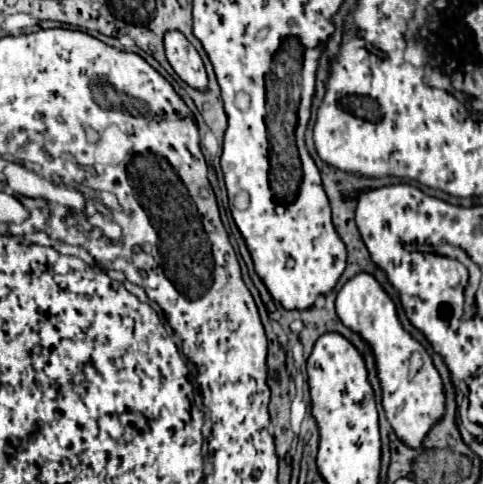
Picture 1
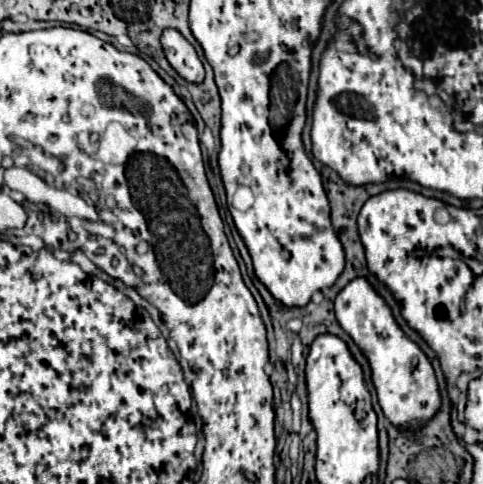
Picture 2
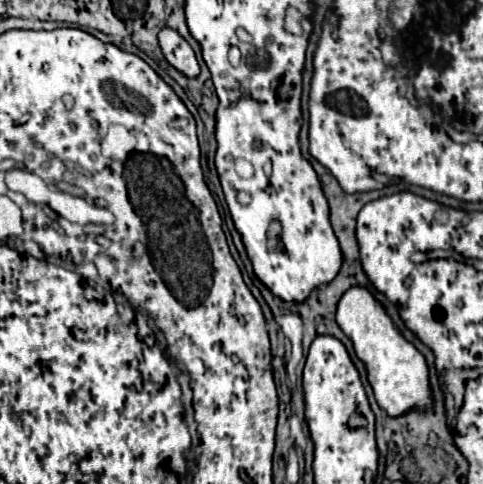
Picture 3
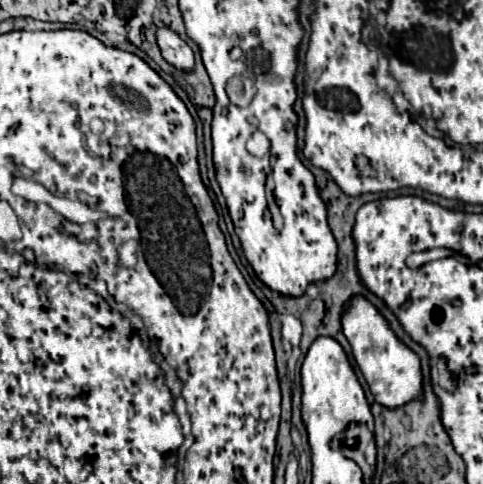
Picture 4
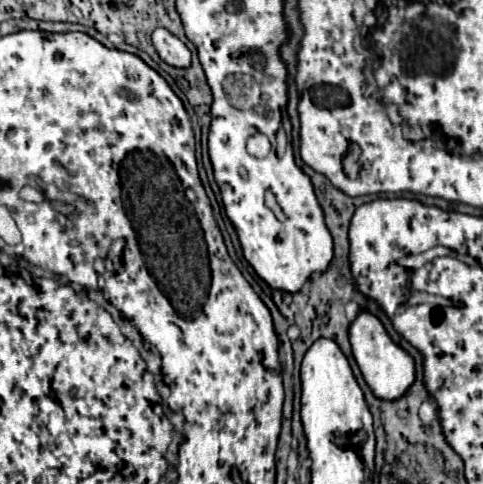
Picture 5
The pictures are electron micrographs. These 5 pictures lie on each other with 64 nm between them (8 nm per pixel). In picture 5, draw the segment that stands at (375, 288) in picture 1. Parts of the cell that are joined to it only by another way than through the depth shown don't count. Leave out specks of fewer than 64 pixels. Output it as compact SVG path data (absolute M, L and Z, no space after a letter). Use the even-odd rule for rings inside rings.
M360 312L356 320L350 324L350 342L352 352L358 362L358 368L366 380L366 384L372 388L372 392L382 400L396 400L404 394L404 388L414 382L414 360L410 354L406 354L400 346L392 342L392 338L386 334L380 320L368 312Z

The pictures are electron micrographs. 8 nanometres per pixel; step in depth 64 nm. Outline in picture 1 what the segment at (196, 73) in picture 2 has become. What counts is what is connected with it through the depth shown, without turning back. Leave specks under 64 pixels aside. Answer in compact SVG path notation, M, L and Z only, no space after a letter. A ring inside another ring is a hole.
M178 30L166 32L164 48L166 48L166 58L170 66L180 78L196 90L206 90L208 78L206 78L202 58L196 52L196 48L186 40L186 36Z

